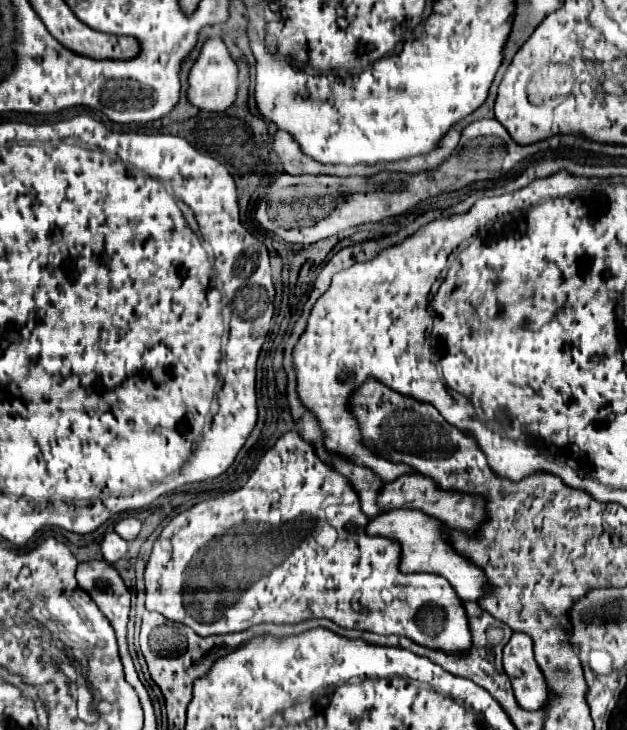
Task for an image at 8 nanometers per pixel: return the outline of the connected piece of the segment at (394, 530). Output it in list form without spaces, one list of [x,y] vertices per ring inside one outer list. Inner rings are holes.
[[[390,510],[384,514],[378,514],[372,518],[366,526],[366,534],[384,536],[400,542],[402,554],[400,554],[400,572],[412,574],[412,572],[428,572],[428,574],[440,574],[450,582],[450,586],[460,594],[460,600],[478,600],[484,592],[488,592],[484,570],[480,570],[476,564],[466,560],[464,556],[456,554],[454,548],[448,544],[448,538],[442,530],[442,522],[422,514],[420,510]]]

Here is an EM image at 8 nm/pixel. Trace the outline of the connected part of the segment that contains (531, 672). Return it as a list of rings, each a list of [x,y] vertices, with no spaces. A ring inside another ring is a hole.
[[[522,632],[512,634],[504,646],[504,670],[512,682],[516,700],[528,702],[528,710],[540,710],[548,698],[548,688],[534,660],[530,636]]]

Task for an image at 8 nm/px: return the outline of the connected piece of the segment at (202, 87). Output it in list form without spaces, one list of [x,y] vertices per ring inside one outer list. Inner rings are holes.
[[[206,38],[192,70],[194,70],[194,74],[188,74],[188,88],[186,88],[186,96],[192,106],[196,106],[200,110],[208,110],[208,112],[224,112],[234,104],[238,70],[222,40]]]

